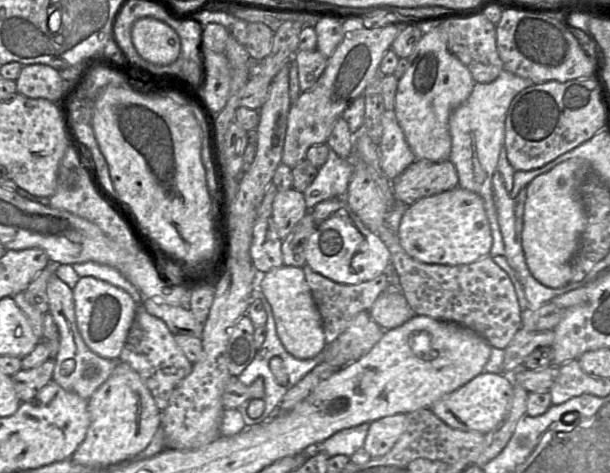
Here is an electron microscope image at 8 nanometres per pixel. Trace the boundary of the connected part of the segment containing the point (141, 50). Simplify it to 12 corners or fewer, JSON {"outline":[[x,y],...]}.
{"outline":[[152,17],[134,22],[139,56],[170,65],[180,55],[176,31]]}

